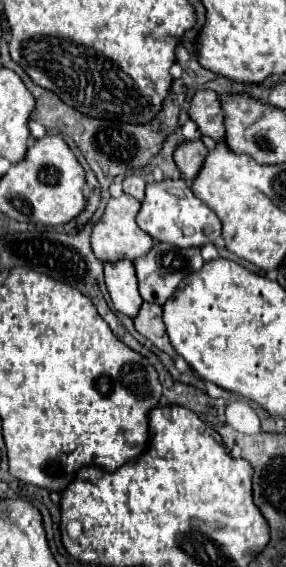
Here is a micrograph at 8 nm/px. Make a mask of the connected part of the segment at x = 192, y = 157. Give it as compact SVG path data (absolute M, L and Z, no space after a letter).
M184 140L174 150L174 162L184 174L188 184L192 184L192 180L200 172L206 154L208 154L208 148L202 144L202 140Z

